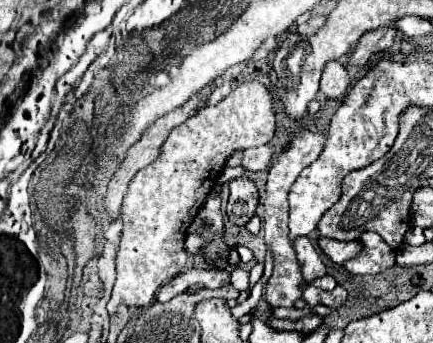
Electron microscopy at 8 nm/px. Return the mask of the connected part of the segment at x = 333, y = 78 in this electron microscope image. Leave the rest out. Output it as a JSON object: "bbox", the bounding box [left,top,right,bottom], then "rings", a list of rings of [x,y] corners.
{"bbox":[320,61,350,101],"rings":[[[332,61],[330,65],[326,65],[320,81],[320,91],[324,93],[326,99],[332,99],[332,101],[340,99],[346,93],[348,85],[350,85],[350,77],[342,63]]]}

